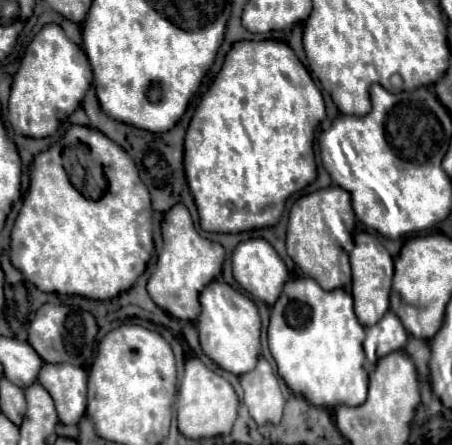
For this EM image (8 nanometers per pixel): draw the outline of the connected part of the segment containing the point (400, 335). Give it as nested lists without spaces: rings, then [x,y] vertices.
[[[387,312],[387,316],[383,316],[383,320],[379,320],[379,346],[377,346],[377,356],[387,356],[391,352],[403,350],[403,346],[407,344],[409,334],[405,332],[403,324],[399,324],[399,318],[393,312]]]

